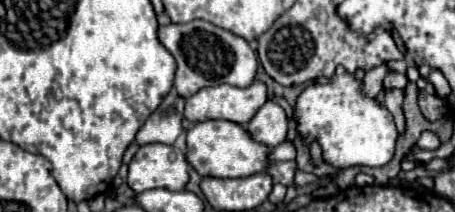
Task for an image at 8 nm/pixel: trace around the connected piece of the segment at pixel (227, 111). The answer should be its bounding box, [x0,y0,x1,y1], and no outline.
[184,81,266,125]

